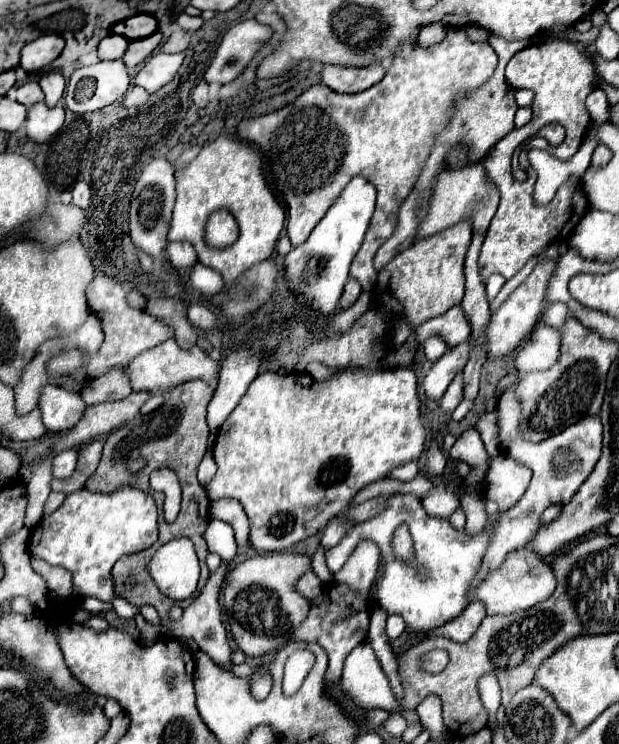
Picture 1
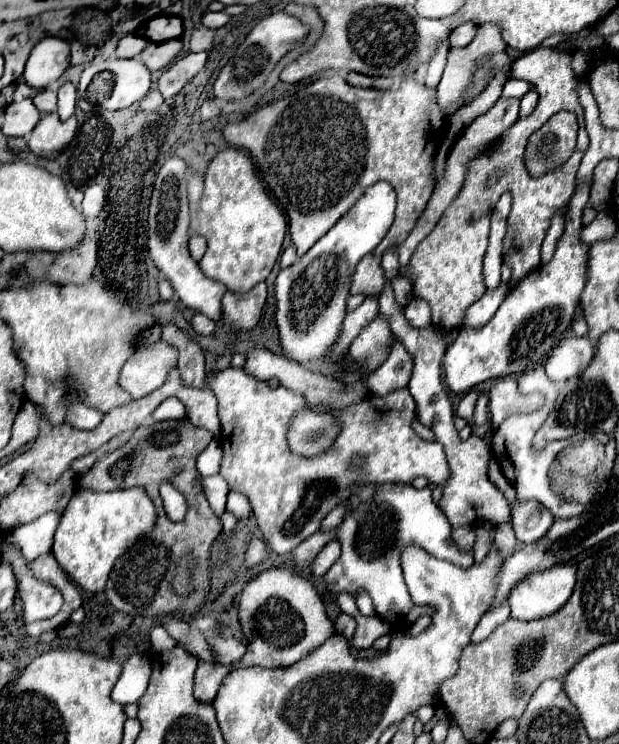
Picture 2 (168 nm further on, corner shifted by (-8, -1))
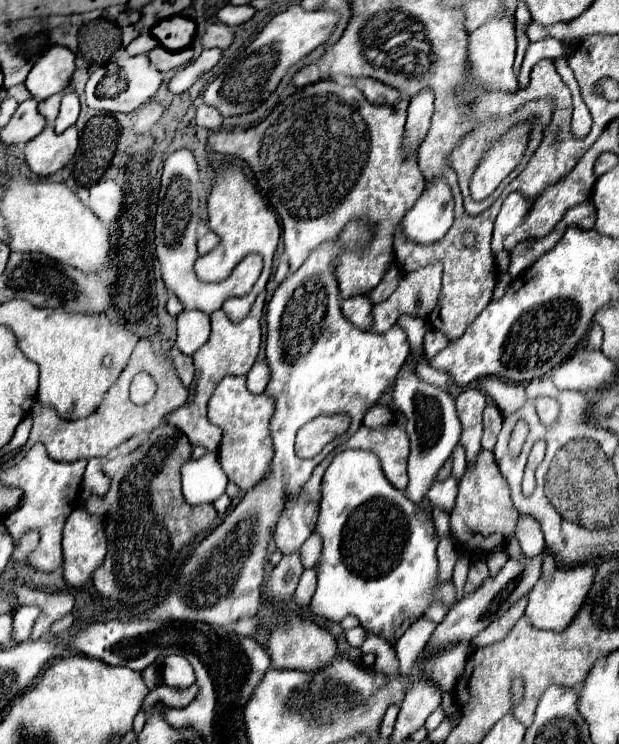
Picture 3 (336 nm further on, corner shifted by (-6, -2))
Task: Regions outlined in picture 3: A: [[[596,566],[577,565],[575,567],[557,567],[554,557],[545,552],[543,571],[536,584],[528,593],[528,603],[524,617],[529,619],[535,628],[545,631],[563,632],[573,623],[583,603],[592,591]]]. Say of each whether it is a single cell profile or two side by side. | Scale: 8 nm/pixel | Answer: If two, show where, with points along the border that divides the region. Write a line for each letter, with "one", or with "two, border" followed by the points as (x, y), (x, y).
A: one

